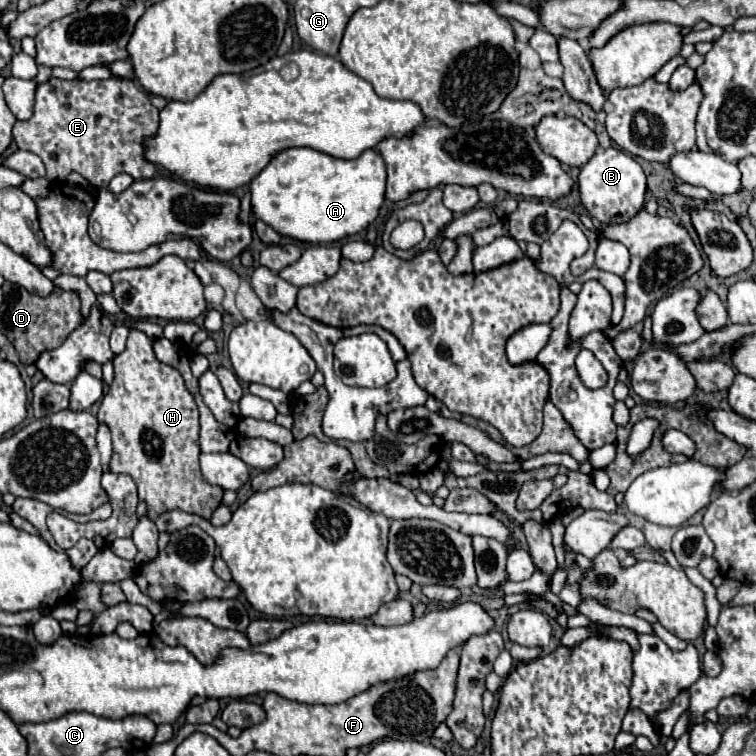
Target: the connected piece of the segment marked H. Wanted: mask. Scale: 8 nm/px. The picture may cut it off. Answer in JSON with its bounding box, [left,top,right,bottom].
[98,329,222,521]

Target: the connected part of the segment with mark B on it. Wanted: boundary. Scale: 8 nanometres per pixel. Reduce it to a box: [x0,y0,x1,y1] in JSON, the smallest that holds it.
[576,147,646,225]

